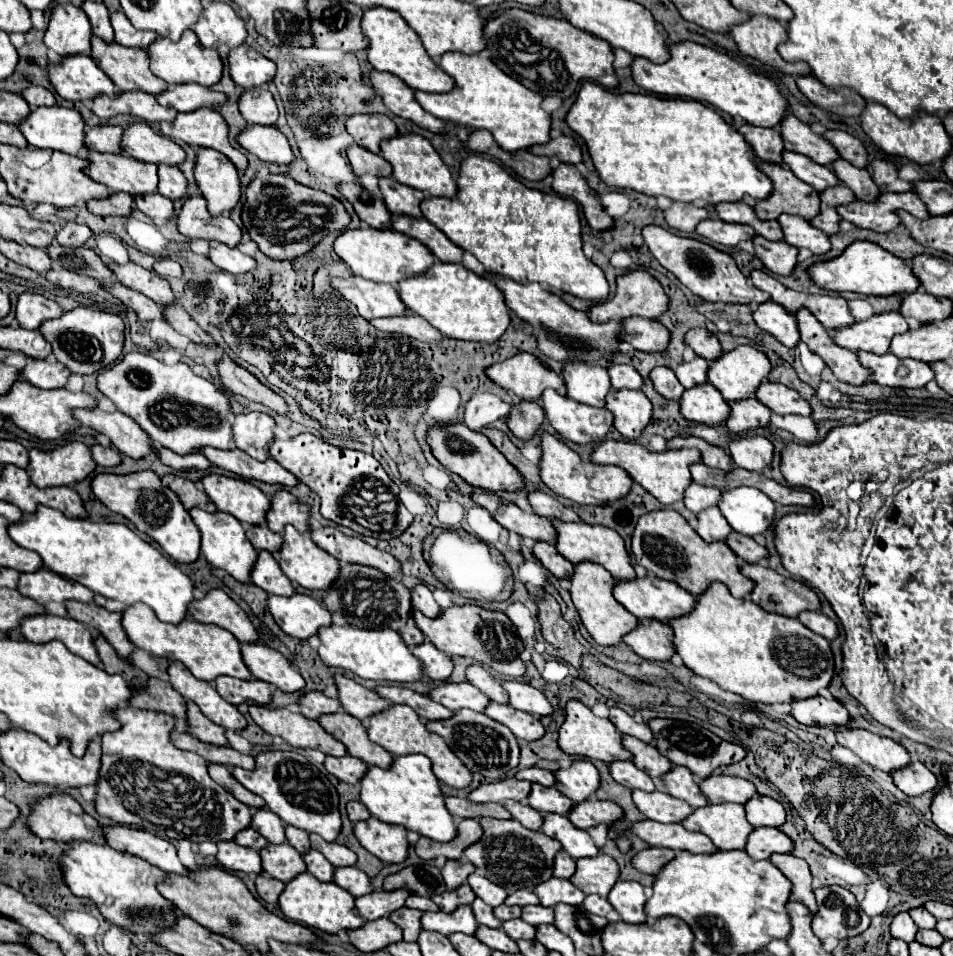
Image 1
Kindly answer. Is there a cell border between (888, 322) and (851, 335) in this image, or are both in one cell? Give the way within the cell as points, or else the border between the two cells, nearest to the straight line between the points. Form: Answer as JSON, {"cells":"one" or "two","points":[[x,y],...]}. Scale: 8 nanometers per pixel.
{"cells":"one","points":[[858,331]]}

